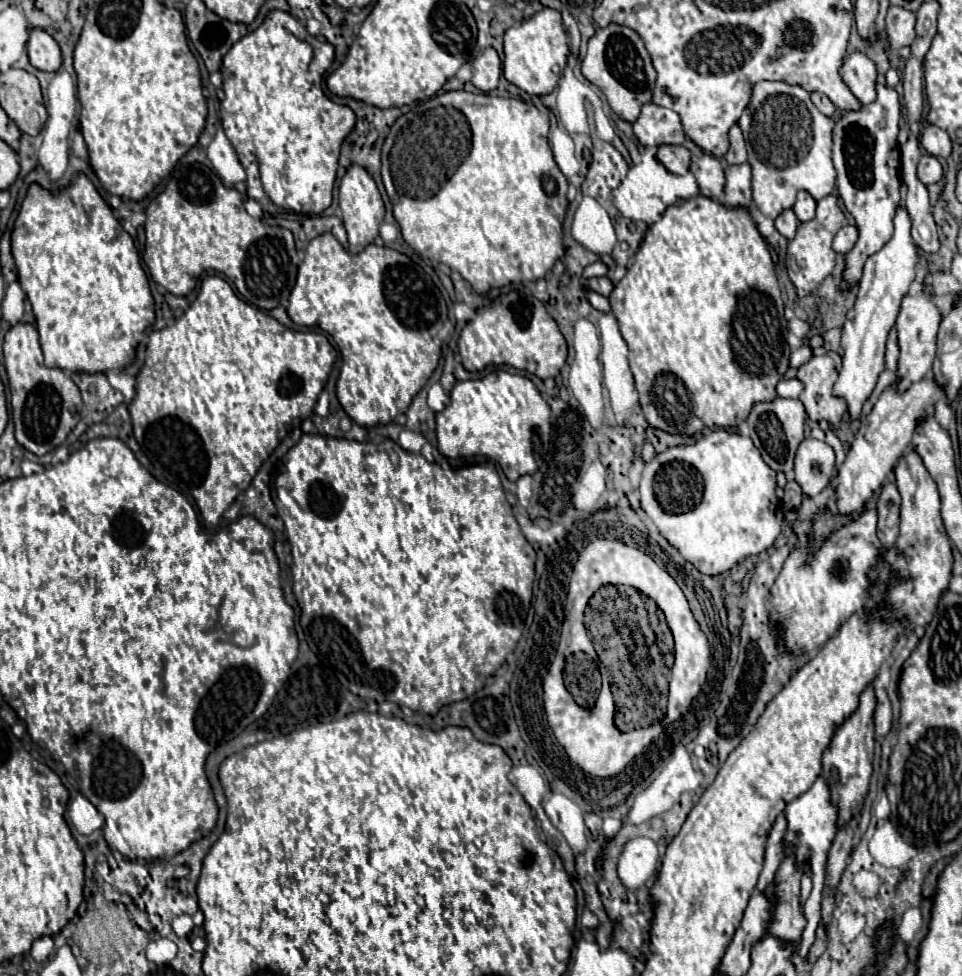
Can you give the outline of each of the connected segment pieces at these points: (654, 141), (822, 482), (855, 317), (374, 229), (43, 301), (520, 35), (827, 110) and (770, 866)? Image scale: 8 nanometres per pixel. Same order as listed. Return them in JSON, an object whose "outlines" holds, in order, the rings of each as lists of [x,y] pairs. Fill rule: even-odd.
{"outlines":[[[[654,102],[642,106],[642,112],[634,122],[634,134],[642,146],[682,144],[686,140],[680,116]]],[[[806,438],[800,442],[796,458],[794,458],[794,474],[796,482],[808,496],[820,494],[828,482],[830,472],[834,468],[834,450],[814,438]]],[[[898,208],[894,220],[894,236],[884,248],[872,254],[864,264],[864,274],[860,280],[860,290],[854,308],[846,314],[846,324],[842,328],[842,370],[834,384],[834,396],[844,398],[848,404],[850,422],[860,420],[862,406],[870,398],[880,372],[884,370],[884,346],[890,328],[896,322],[902,298],[914,280],[914,266],[918,262],[916,246],[910,236],[910,216],[904,208]]],[[[358,164],[348,166],[344,178],[340,180],[338,194],[340,194],[340,210],[342,210],[344,228],[348,232],[350,252],[358,254],[378,236],[378,226],[384,220],[384,202],[382,202],[382,196],[378,192],[374,178],[366,172],[366,168],[360,168]]],[[[80,172],[72,184],[68,184],[66,188],[62,188],[56,194],[42,188],[38,182],[30,184],[26,198],[22,202],[22,208],[18,212],[18,218],[14,222],[12,254],[16,260],[16,268],[18,268],[18,282],[24,288],[28,300],[32,304],[34,316],[36,316],[36,326],[40,332],[40,346],[44,350],[44,364],[48,364],[48,368],[64,368],[70,372],[108,372],[108,370],[120,370],[134,360],[136,344],[142,340],[144,330],[154,324],[154,298],[150,294],[150,284],[148,284],[146,272],[140,266],[140,256],[138,256],[138,250],[134,246],[134,240],[120,226],[120,222],[114,218],[112,208],[104,202],[104,198],[98,194],[96,186],[86,178],[86,174]]],[[[544,8],[524,20],[520,26],[512,26],[504,34],[504,78],[520,90],[536,96],[550,94],[560,78],[562,60],[556,44],[566,44],[568,36],[562,26],[562,16],[554,8]],[[558,66],[558,68],[556,68]]],[[[812,92],[812,102],[816,104],[816,108],[822,112],[822,114],[826,114],[826,116],[834,116],[836,114],[836,108],[834,108],[834,104],[828,100],[828,96],[824,96],[822,92]]],[[[780,814],[766,838],[766,852],[764,852],[764,868],[760,872],[758,890],[764,888],[764,884],[770,884],[776,876],[776,870],[780,866],[780,836],[784,836],[784,814]]]]}

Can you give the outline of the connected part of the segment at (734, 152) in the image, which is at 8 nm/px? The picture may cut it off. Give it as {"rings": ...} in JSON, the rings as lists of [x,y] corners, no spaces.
{"rings":[[[734,124],[728,132],[728,138],[730,138],[730,148],[724,156],[724,160],[728,164],[742,164],[746,162],[746,148],[744,148],[744,136],[742,136],[742,130],[738,124]]]}

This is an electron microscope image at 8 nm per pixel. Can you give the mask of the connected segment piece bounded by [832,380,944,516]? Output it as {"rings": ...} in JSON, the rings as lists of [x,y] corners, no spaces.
{"rings":[[[920,380],[902,394],[896,392],[894,384],[882,392],[878,402],[874,404],[874,410],[866,418],[862,418],[860,430],[856,432],[850,452],[846,454],[846,460],[838,468],[832,498],[838,506],[840,516],[850,516],[864,508],[864,504],[872,498],[872,494],[882,486],[886,476],[892,472],[896,460],[910,446],[912,434],[914,434],[918,422],[924,416],[934,414],[934,404],[942,396],[944,396],[944,392],[934,380]]]}

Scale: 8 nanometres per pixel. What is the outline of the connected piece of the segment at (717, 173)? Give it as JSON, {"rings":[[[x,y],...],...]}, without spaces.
{"rings":[[[700,154],[692,160],[690,164],[690,172],[696,176],[698,184],[702,190],[710,192],[712,196],[720,196],[722,188],[724,188],[724,172],[722,172],[722,164],[716,156],[712,154]]]}

